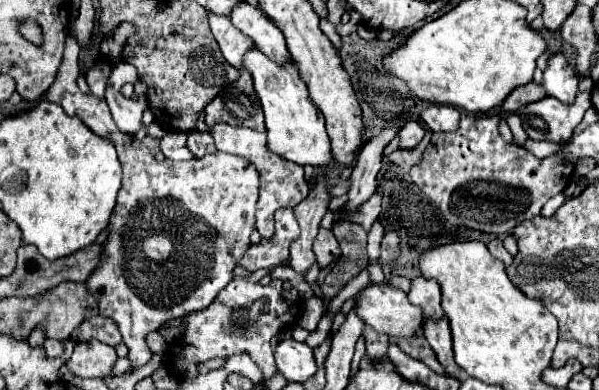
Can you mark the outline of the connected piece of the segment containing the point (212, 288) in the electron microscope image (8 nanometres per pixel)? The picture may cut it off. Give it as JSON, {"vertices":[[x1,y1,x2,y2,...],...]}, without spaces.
{"vertices":[[68,34,60,72,56,82,44,94,44,100,60,104,68,116,78,116,94,134,110,138,118,152,124,170,122,188,110,218,110,236,102,254,104,260,96,272,92,272,86,284,100,304,100,314,112,318,118,324,124,344,130,346,128,358,132,360,132,366,138,368,152,358,152,352,146,346,148,332,158,330,166,320,182,318,188,312,208,308,216,294,234,278,232,270,250,248,250,234,256,228,254,210,258,202,258,172,248,160,226,152,214,152,202,158,192,158,188,162,174,162,168,158,158,162,136,136,124,134,116,128,108,104,102,98,80,92,76,84,80,74,78,54,80,46,76,38]]}

